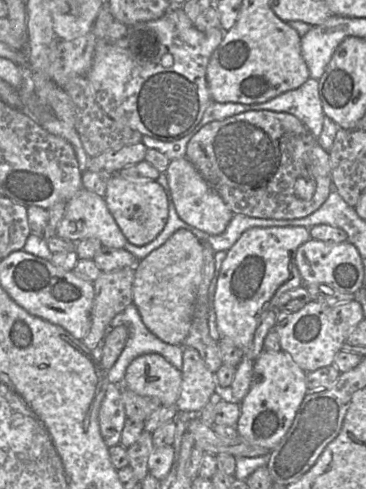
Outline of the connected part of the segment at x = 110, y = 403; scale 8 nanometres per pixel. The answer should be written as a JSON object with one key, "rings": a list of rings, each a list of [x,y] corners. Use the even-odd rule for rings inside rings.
{"rings":[[[112,384],[106,388],[99,408],[100,433],[108,447],[120,445],[121,432],[128,420],[119,392]]]}

